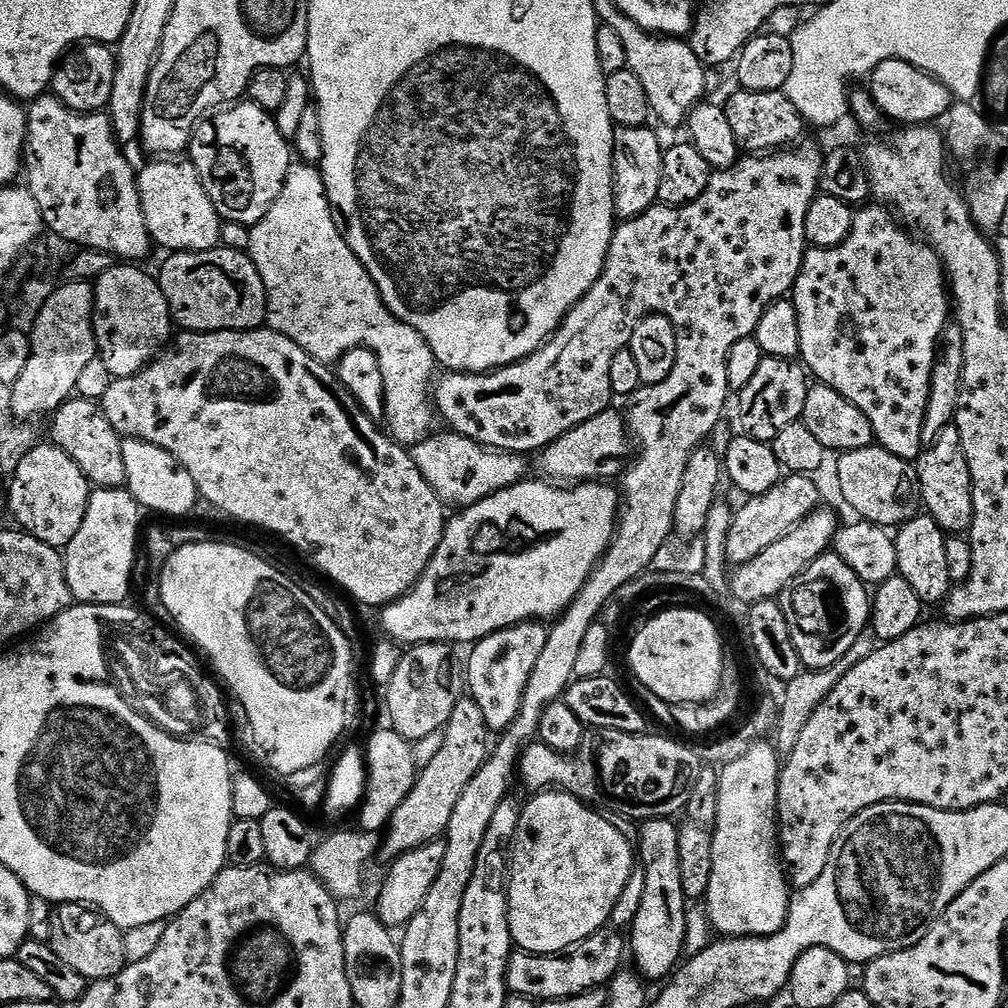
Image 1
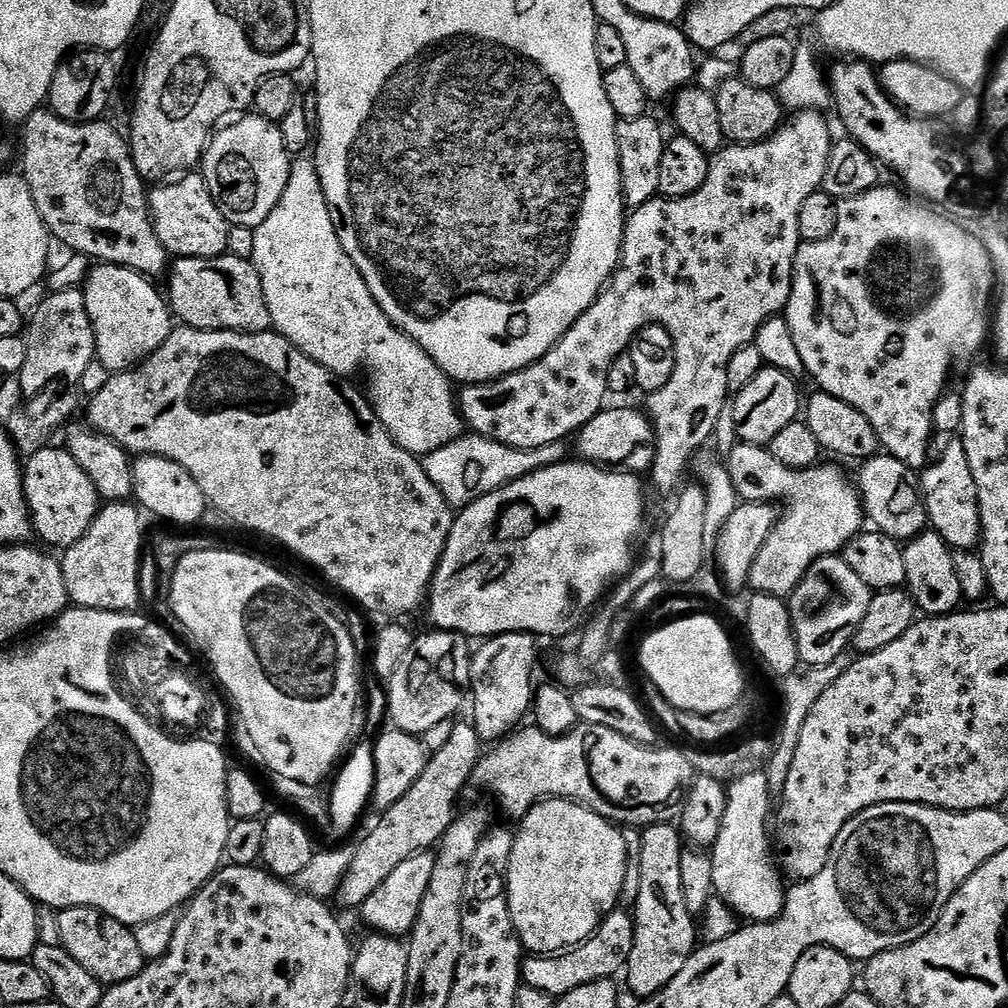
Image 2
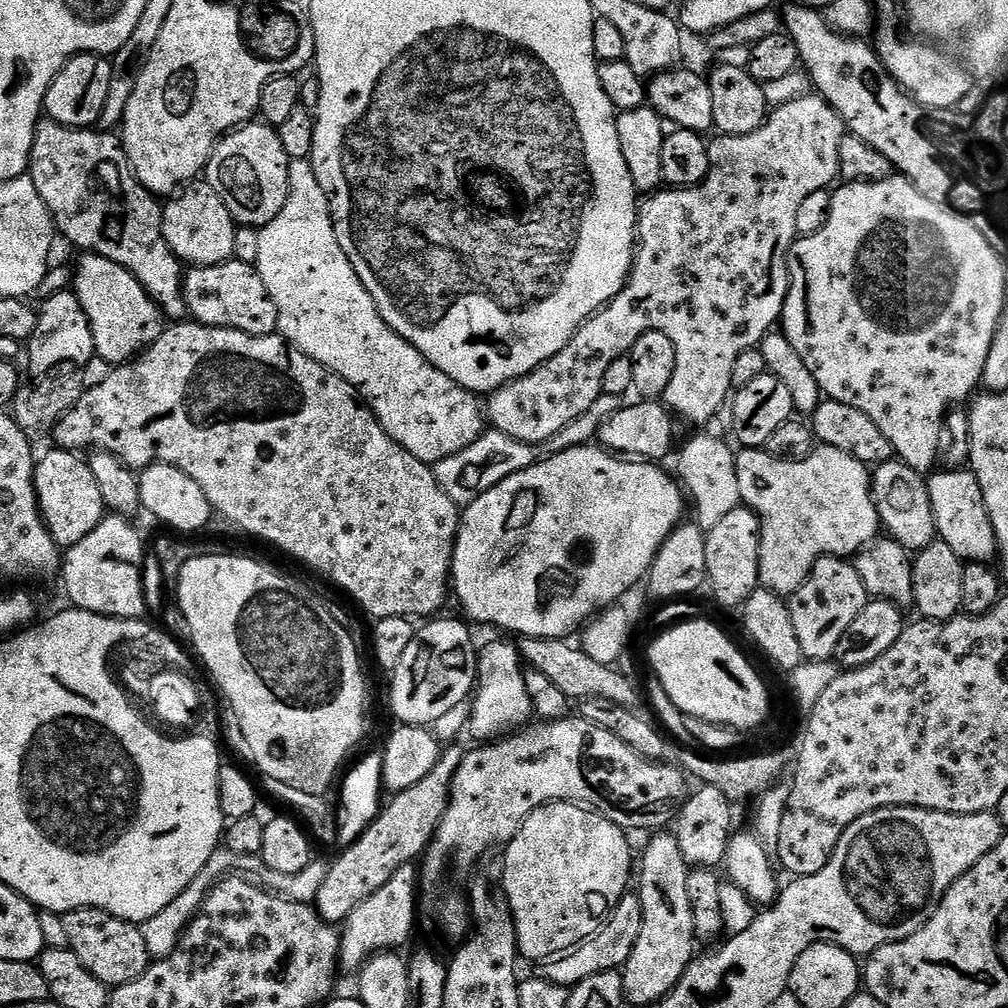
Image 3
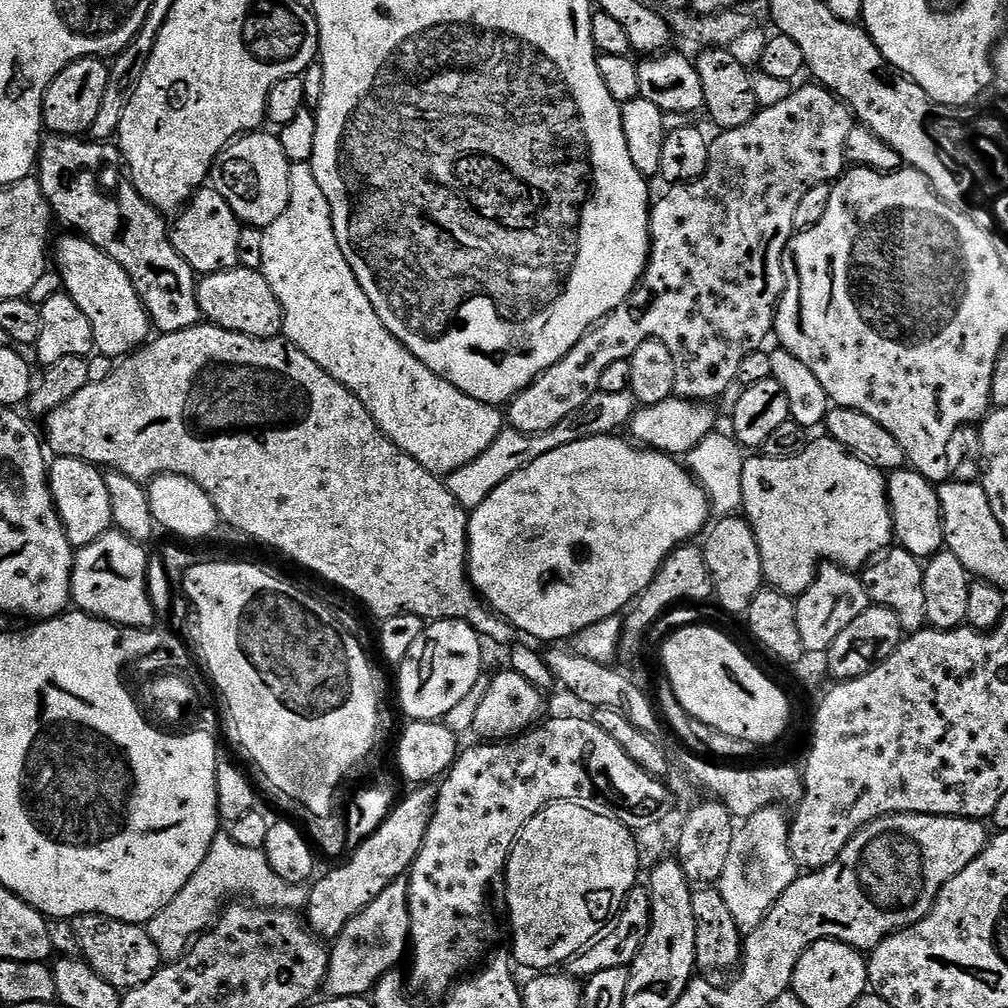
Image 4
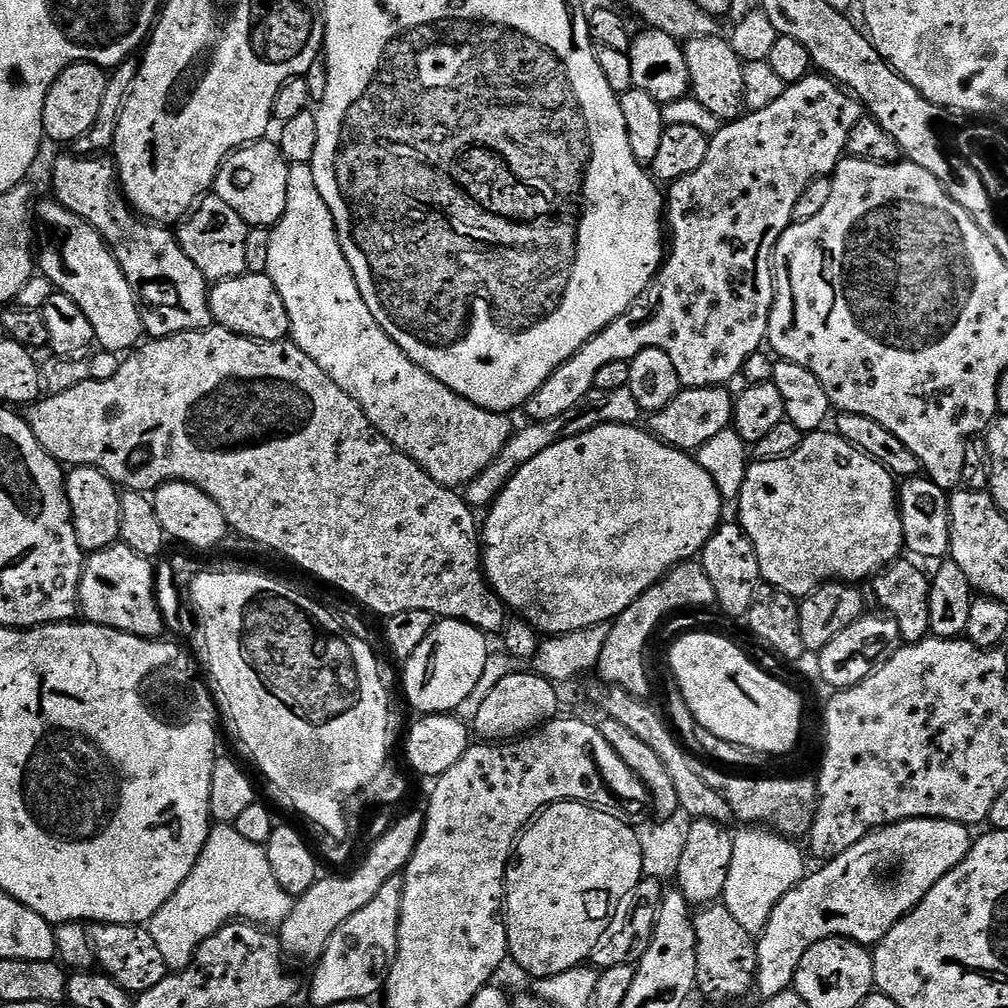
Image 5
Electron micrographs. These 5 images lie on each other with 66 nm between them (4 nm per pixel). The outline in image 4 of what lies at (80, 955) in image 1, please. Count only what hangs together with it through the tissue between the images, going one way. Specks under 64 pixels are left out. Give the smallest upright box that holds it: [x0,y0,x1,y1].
[72,916,162,990]

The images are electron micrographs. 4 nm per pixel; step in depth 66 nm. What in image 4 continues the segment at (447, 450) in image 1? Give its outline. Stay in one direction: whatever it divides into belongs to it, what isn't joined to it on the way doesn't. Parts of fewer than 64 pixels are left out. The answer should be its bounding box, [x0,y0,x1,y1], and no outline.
[446,390,637,510]

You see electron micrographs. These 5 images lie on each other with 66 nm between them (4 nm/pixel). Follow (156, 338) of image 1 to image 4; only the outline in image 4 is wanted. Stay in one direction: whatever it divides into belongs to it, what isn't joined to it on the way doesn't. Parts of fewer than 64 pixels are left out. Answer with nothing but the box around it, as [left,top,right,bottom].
[54,234,150,358]

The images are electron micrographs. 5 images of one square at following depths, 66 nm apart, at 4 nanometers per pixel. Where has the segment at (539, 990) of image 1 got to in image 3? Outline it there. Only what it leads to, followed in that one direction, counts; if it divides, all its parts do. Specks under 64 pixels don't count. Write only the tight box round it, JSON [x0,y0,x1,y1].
[542,890,642,990]

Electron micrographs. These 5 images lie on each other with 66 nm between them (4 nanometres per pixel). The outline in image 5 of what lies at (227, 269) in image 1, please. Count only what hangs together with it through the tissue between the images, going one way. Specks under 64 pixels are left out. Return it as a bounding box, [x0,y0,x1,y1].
[208,272,292,340]

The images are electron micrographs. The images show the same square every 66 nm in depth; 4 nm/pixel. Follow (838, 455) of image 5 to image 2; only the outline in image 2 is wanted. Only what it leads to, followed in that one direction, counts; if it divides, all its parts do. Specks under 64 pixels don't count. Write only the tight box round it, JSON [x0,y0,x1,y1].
[726,443,866,597]

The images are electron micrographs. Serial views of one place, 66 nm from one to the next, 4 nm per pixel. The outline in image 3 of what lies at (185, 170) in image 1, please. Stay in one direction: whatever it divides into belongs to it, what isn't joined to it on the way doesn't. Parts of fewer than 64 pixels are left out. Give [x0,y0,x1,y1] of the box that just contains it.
[162,182,237,268]

